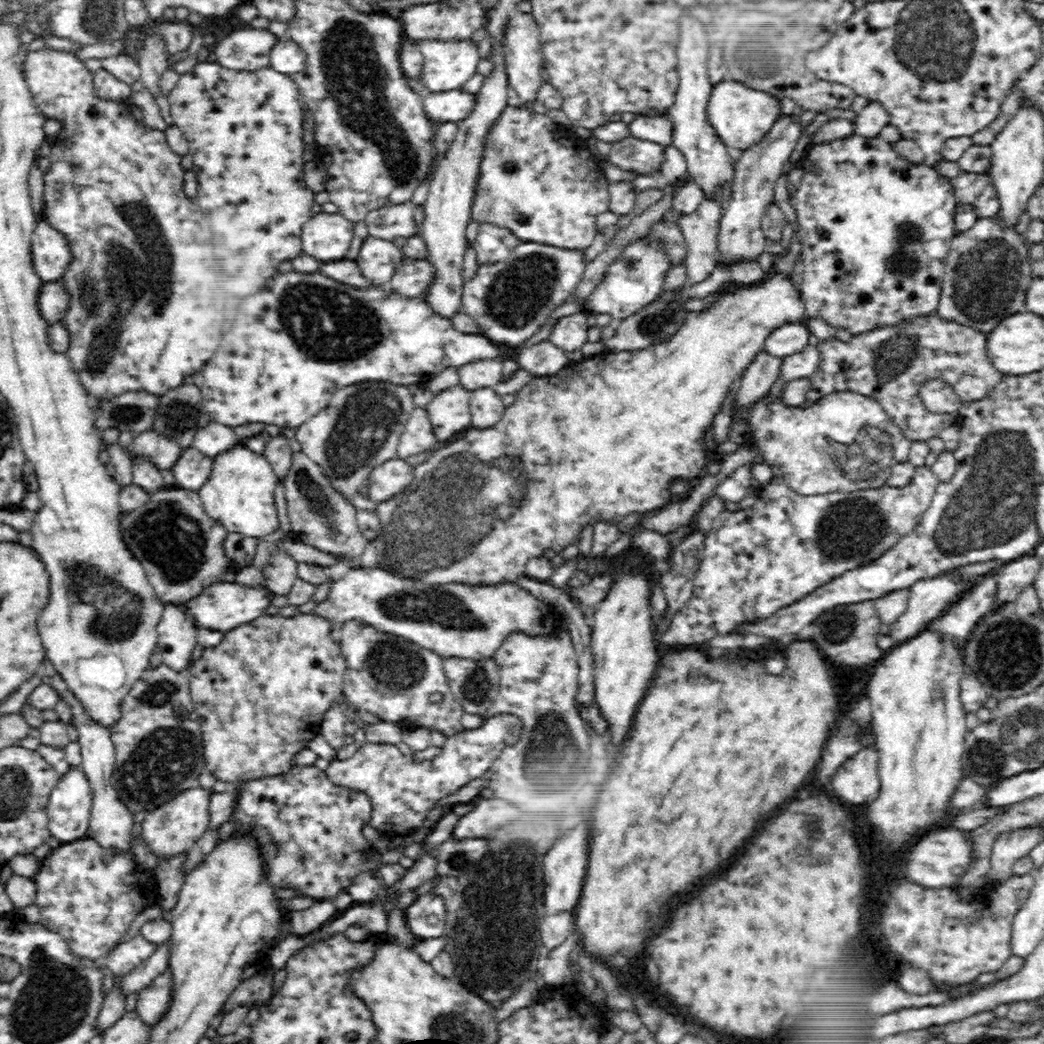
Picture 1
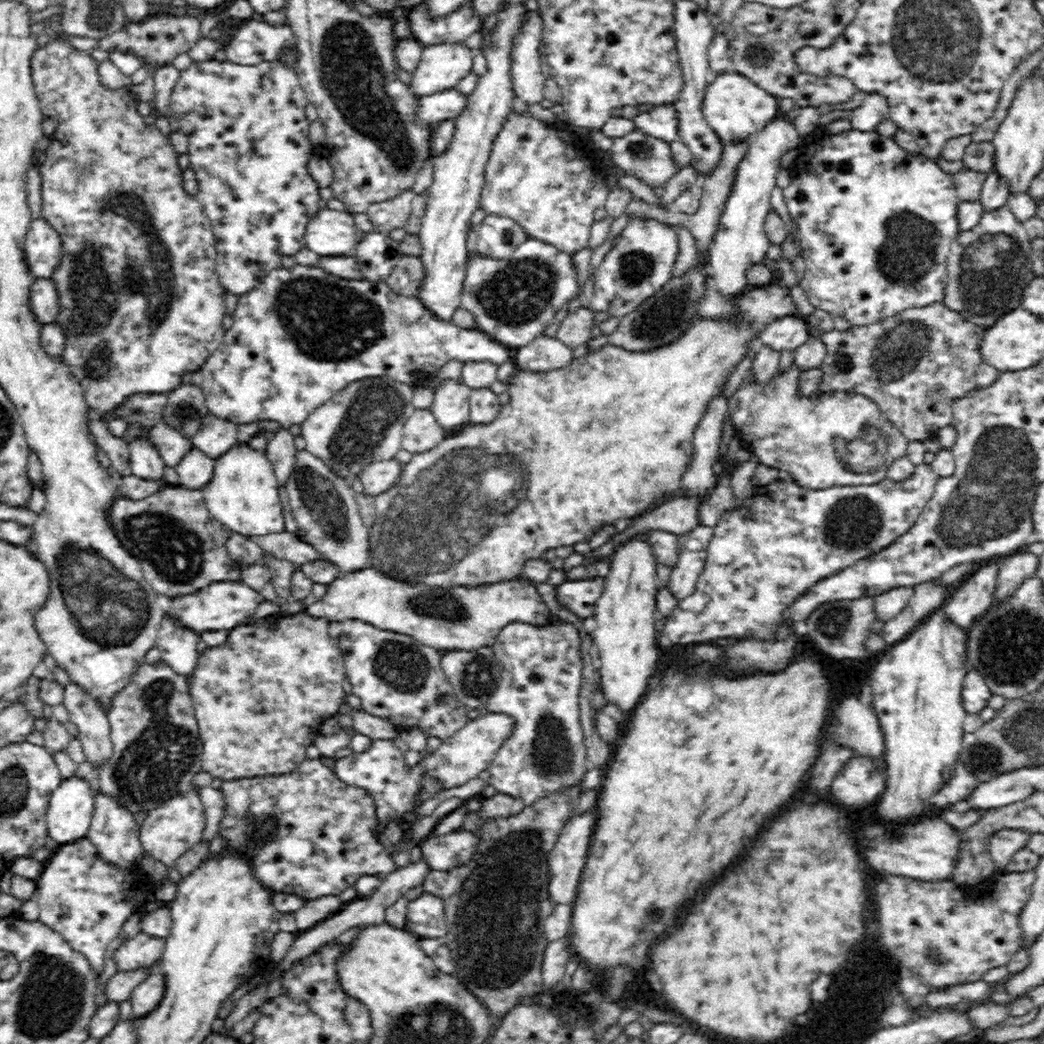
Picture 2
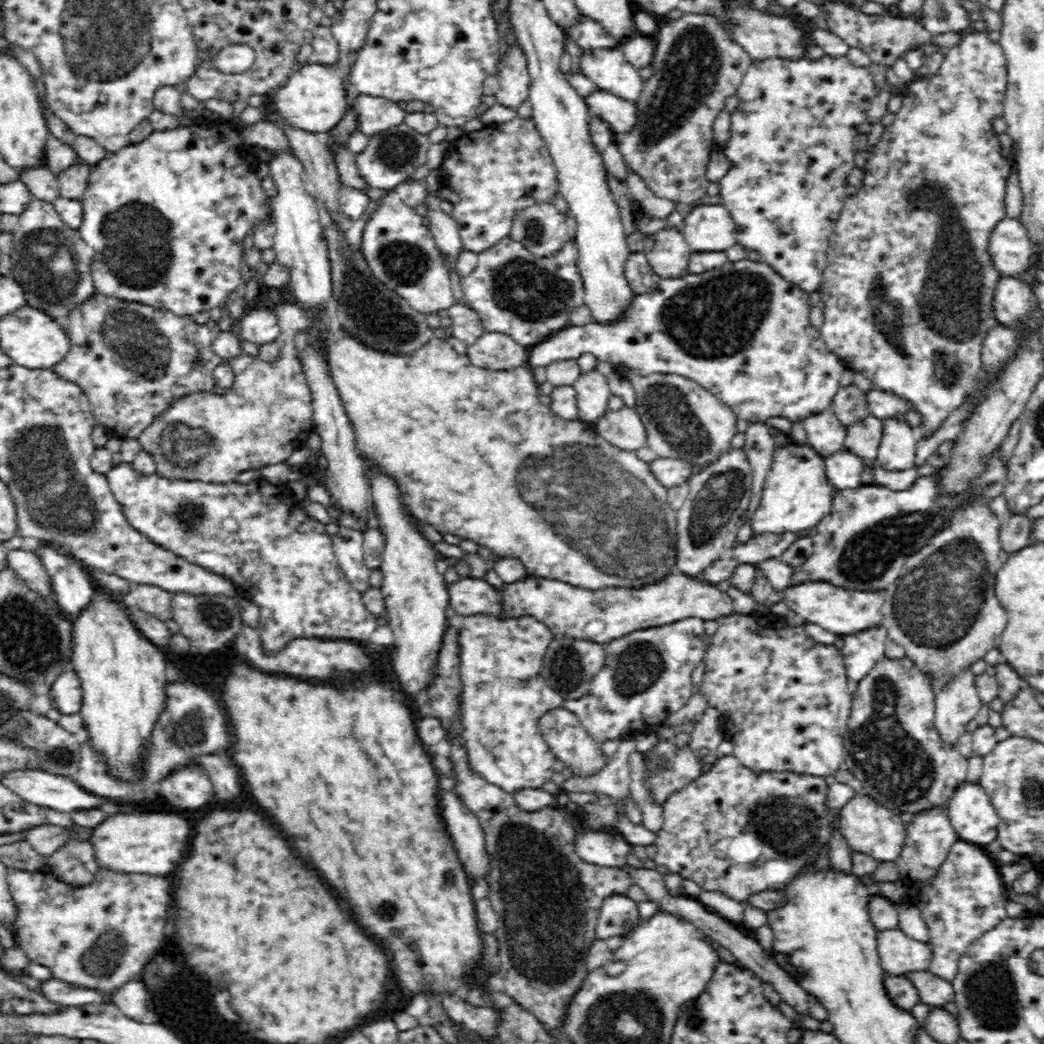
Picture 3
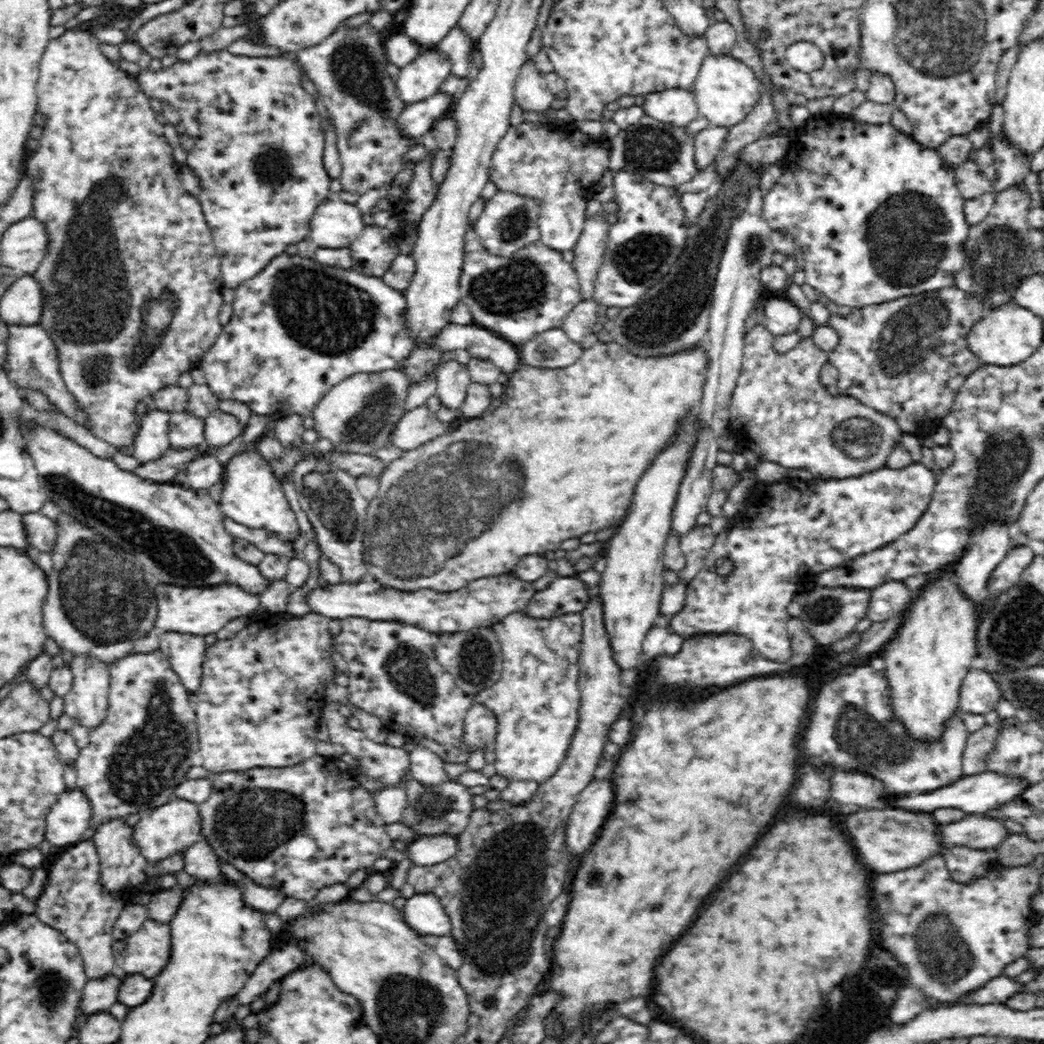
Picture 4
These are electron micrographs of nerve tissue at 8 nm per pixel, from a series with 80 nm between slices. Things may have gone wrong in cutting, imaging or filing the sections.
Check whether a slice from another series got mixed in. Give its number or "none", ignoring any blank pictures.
none

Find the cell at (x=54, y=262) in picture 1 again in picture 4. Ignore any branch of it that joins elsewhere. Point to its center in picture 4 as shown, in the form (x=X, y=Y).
(x=23, y=244)

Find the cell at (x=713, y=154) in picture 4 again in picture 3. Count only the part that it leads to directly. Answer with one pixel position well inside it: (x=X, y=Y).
(x=345, y=161)

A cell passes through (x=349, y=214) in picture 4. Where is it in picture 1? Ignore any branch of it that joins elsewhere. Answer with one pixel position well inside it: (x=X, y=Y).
(x=327, y=236)

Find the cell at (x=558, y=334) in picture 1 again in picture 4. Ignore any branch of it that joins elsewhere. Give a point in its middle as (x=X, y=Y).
(x=579, y=324)

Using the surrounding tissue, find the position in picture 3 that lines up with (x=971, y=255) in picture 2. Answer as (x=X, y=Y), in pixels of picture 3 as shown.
(x=72, y=255)

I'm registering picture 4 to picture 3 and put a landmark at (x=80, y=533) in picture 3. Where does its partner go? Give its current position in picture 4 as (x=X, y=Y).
(x=963, y=533)

